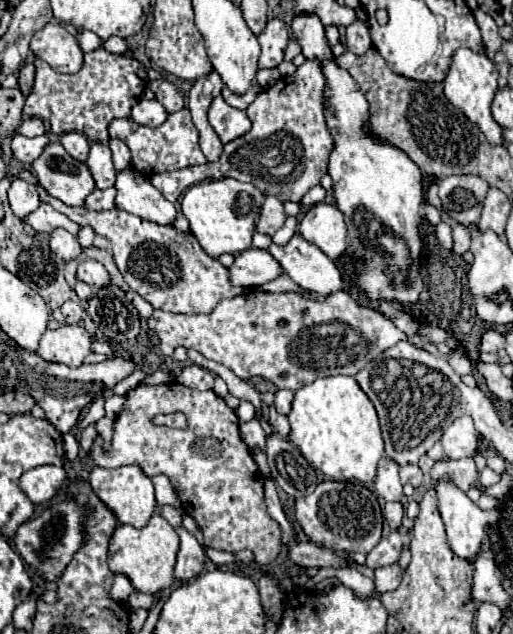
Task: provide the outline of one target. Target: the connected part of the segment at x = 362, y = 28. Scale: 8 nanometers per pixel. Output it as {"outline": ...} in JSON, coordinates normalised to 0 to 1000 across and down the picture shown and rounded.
{"outline":[[[694,28],[690,38],[674,41],[671,66],[674,66],[674,79],[682,79],[690,85],[710,85],[717,76],[725,76],[717,41],[702,28]]]}

